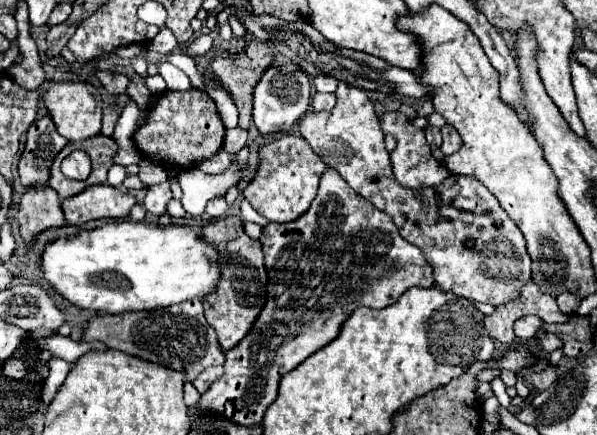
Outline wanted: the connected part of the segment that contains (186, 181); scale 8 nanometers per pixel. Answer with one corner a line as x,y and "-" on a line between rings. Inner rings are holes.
234,161
228,171
220,175
206,175
200,169
190,169
190,171
180,171
178,181
182,187
182,207
188,217
200,217
206,209
206,203
214,197
226,195
226,191
240,181
248,179
250,167
246,163

